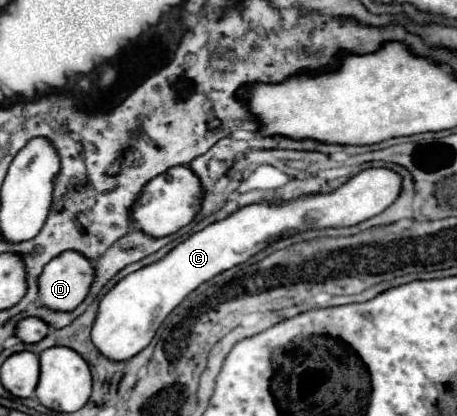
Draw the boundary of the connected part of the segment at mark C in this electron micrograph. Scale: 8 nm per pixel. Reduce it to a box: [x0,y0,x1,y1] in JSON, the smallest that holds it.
[91,168,399,362]

